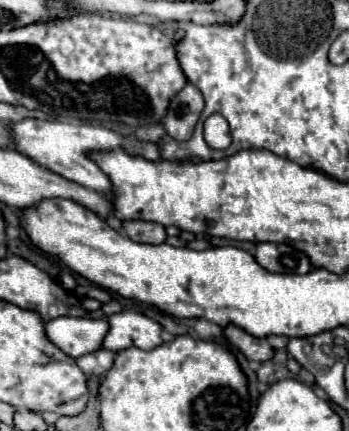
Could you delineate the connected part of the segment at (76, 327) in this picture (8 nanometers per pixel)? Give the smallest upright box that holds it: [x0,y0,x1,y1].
[45,317,109,359]

